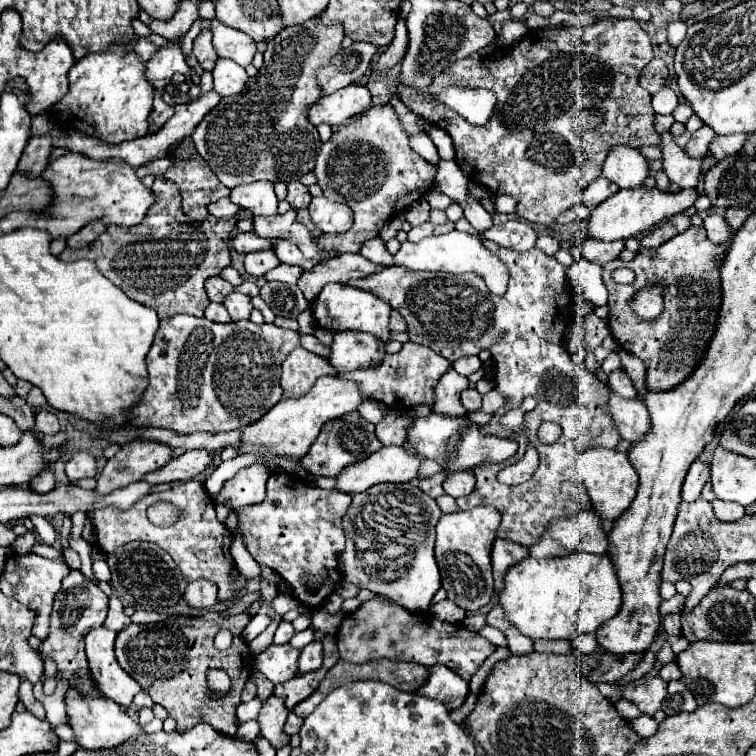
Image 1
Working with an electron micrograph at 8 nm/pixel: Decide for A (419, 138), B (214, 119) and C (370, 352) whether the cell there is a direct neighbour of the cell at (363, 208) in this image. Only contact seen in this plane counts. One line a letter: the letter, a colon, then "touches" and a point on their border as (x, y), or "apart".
A: touches (417, 152)
B: touches (316, 157)
C: apart

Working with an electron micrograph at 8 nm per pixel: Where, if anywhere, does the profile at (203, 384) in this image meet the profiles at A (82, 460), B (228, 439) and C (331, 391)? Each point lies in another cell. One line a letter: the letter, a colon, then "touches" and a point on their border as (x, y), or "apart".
A: apart
B: touches (215, 431)
C: touches (260, 417)

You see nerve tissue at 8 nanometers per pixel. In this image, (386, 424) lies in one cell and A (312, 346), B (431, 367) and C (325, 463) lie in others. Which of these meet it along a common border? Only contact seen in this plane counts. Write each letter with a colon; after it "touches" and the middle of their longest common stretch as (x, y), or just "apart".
A: apart
B: touches (398, 410)
C: touches (377, 436)

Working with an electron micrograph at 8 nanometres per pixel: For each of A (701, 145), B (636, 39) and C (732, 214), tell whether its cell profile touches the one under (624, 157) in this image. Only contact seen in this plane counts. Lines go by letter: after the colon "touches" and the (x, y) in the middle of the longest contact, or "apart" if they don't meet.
A: apart
B: touches (611, 148)
C: apart

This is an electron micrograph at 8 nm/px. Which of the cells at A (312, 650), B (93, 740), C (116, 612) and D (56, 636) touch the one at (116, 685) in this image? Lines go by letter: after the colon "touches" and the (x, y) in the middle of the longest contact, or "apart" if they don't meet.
A: apart
B: touches (114, 702)
C: touches (110, 628)
D: touches (87, 660)

